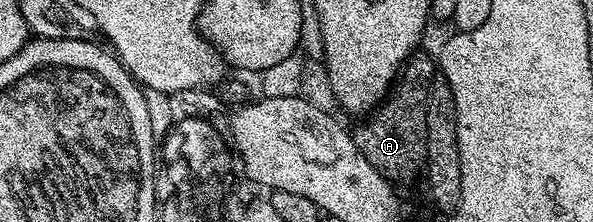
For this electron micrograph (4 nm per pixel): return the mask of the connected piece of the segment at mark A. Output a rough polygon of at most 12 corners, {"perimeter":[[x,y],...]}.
{"perimeter":[[436,60],[403,62],[386,99],[353,127],[361,157],[389,180],[427,161]]}

